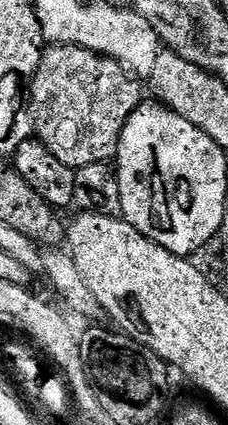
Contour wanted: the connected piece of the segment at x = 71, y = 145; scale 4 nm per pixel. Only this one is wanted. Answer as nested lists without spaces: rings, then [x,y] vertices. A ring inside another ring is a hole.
[[[71,44],[47,47],[28,88],[29,99],[30,96],[34,99],[32,128],[37,139],[42,140],[64,166],[75,170],[113,161],[125,124],[144,100],[137,82],[126,65],[111,56],[101,56]]]

